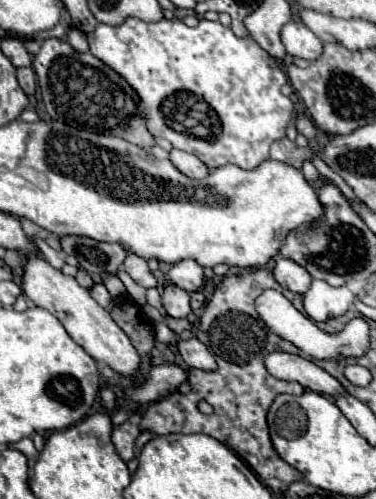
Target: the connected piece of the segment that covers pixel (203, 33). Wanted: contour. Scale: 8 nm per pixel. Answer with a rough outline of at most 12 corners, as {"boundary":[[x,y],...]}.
{"boundary":[[202,18],[98,24],[148,130],[254,170],[294,104],[254,38]]}

